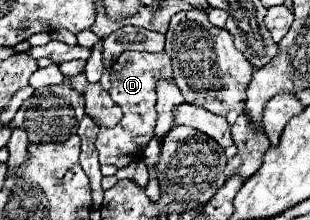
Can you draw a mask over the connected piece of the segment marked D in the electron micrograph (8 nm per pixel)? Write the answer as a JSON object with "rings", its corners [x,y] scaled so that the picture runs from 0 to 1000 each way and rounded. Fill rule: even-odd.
{"rings":[[[442,232],[390,241],[371,305],[358,314],[352,432],[397,495],[397,541],[365,586],[319,577],[306,668],[319,686],[319,741],[326,750],[358,741],[358,750],[377,750],[390,768],[390,759],[410,759],[416,741],[461,714],[461,686],[494,623],[494,586],[500,586],[500,550],[506,550],[500,395],[506,395],[513,359],[558,359],[552,268],[532,232],[519,232],[519,241],[442,241]]]}

